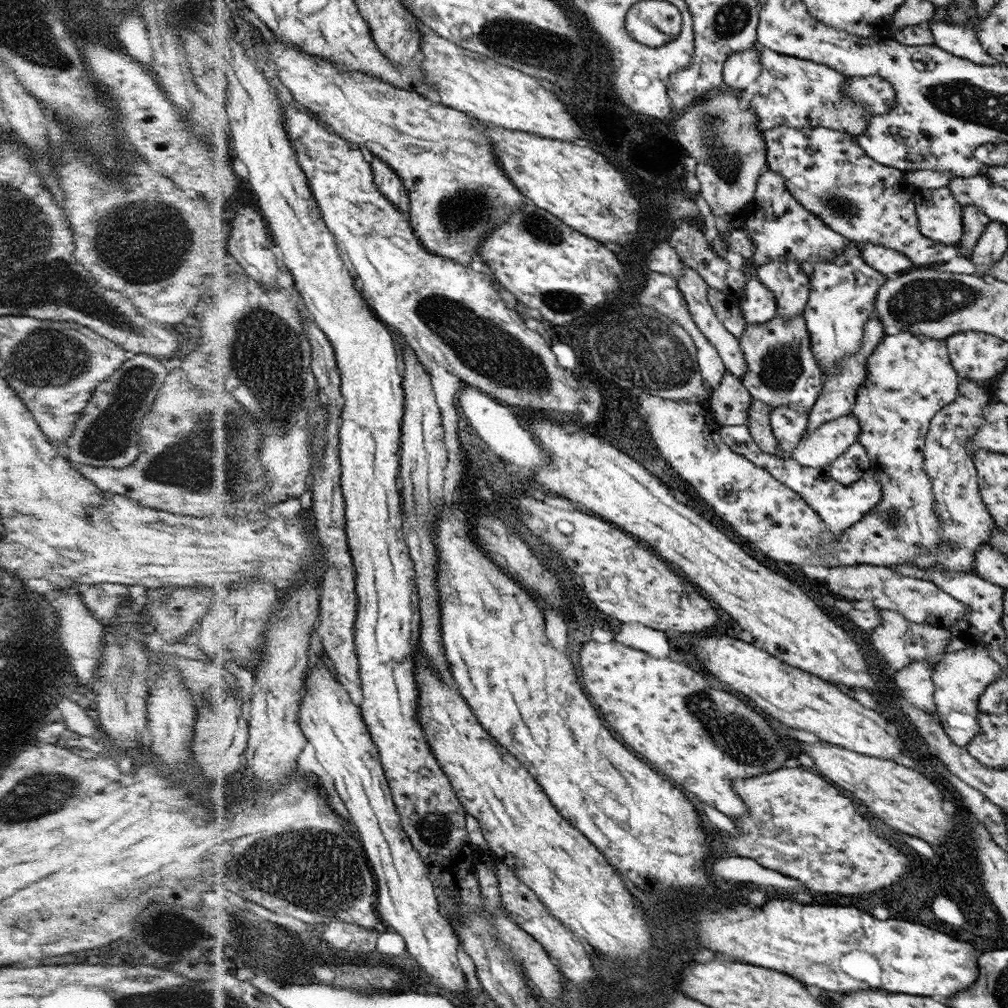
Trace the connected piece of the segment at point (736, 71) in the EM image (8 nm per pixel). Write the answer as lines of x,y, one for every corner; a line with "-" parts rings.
753,46
730,55
724,64
724,89
746,90
761,71
759,50

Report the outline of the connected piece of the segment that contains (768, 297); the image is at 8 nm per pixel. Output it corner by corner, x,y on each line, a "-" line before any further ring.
756,275
749,277
741,297
737,299
737,305
747,324
768,322
777,314
776,297
773,291
764,286

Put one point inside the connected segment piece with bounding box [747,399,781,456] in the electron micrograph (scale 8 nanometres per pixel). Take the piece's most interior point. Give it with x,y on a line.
758,423

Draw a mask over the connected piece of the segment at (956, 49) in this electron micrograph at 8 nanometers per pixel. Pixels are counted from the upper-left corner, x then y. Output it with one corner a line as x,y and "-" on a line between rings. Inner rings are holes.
968,21
962,24
950,24
946,22
934,22
931,31
935,37
936,44
974,64
994,66
999,62
994,60
990,53
986,52
977,36
977,29
974,23

